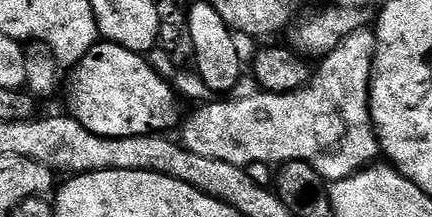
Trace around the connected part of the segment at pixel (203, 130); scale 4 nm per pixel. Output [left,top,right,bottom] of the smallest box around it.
[181,27,381,183]

